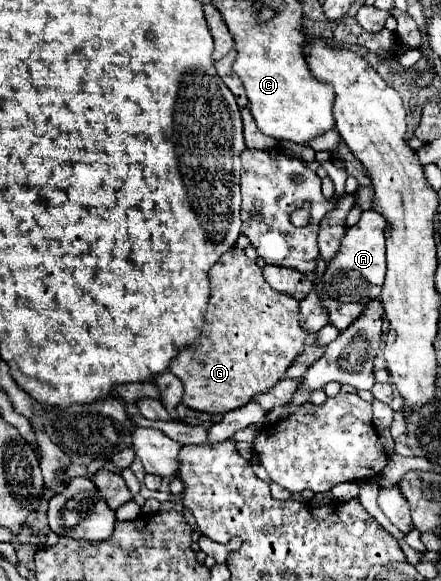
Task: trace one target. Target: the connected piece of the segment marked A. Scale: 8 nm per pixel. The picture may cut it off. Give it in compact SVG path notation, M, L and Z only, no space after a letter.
M367 210L361 214L361 220L347 228L343 238L341 250L329 262L327 272L323 274L323 290L339 300L339 302L363 302L375 300L381 296L381 286L385 278L385 236L387 234L387 220L381 218L375 210Z

